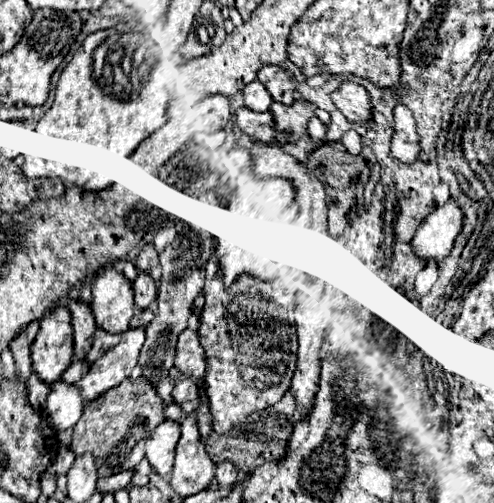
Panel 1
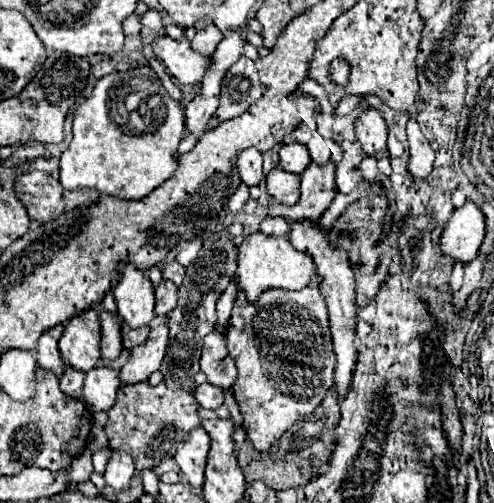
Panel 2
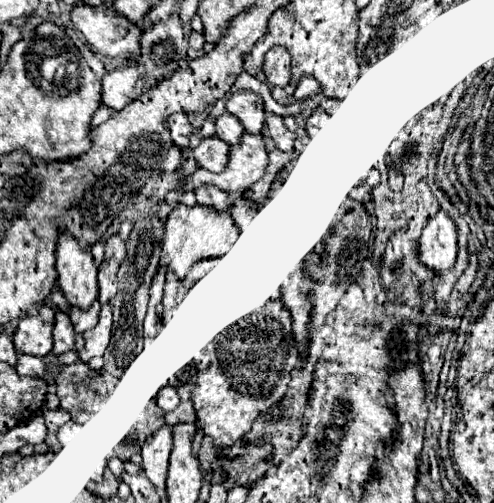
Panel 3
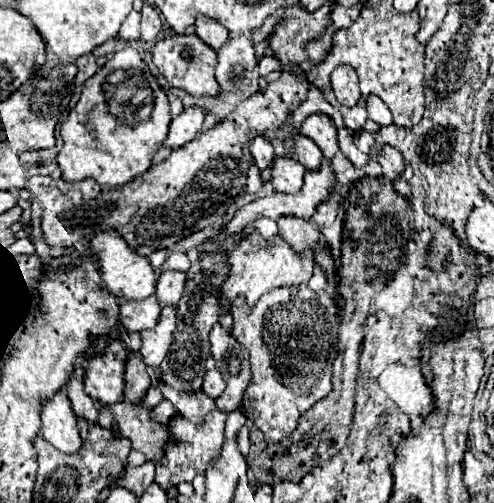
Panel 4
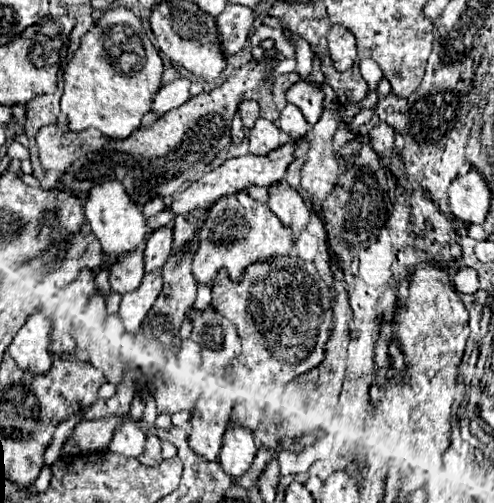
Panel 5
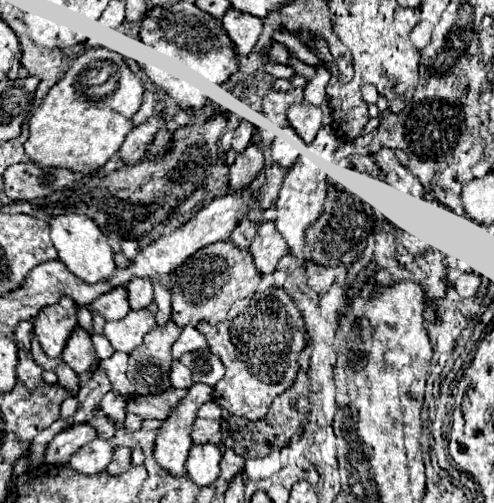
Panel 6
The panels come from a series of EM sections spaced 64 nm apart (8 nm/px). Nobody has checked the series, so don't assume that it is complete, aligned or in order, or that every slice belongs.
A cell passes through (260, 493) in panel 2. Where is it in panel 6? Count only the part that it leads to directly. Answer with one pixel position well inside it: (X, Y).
(235, 495)

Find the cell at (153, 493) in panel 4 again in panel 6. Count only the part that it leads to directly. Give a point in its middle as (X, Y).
(94, 457)

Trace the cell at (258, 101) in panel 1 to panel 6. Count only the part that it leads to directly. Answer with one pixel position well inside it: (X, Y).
(285, 153)

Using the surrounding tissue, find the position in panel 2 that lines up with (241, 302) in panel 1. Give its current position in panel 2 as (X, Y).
(267, 305)

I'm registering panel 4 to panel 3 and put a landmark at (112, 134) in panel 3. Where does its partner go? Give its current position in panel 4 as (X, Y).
(181, 165)

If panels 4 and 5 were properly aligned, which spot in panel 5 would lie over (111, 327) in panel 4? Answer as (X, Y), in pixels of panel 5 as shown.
(83, 256)

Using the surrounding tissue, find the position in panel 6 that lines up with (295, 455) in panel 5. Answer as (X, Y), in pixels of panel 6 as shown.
(257, 464)

